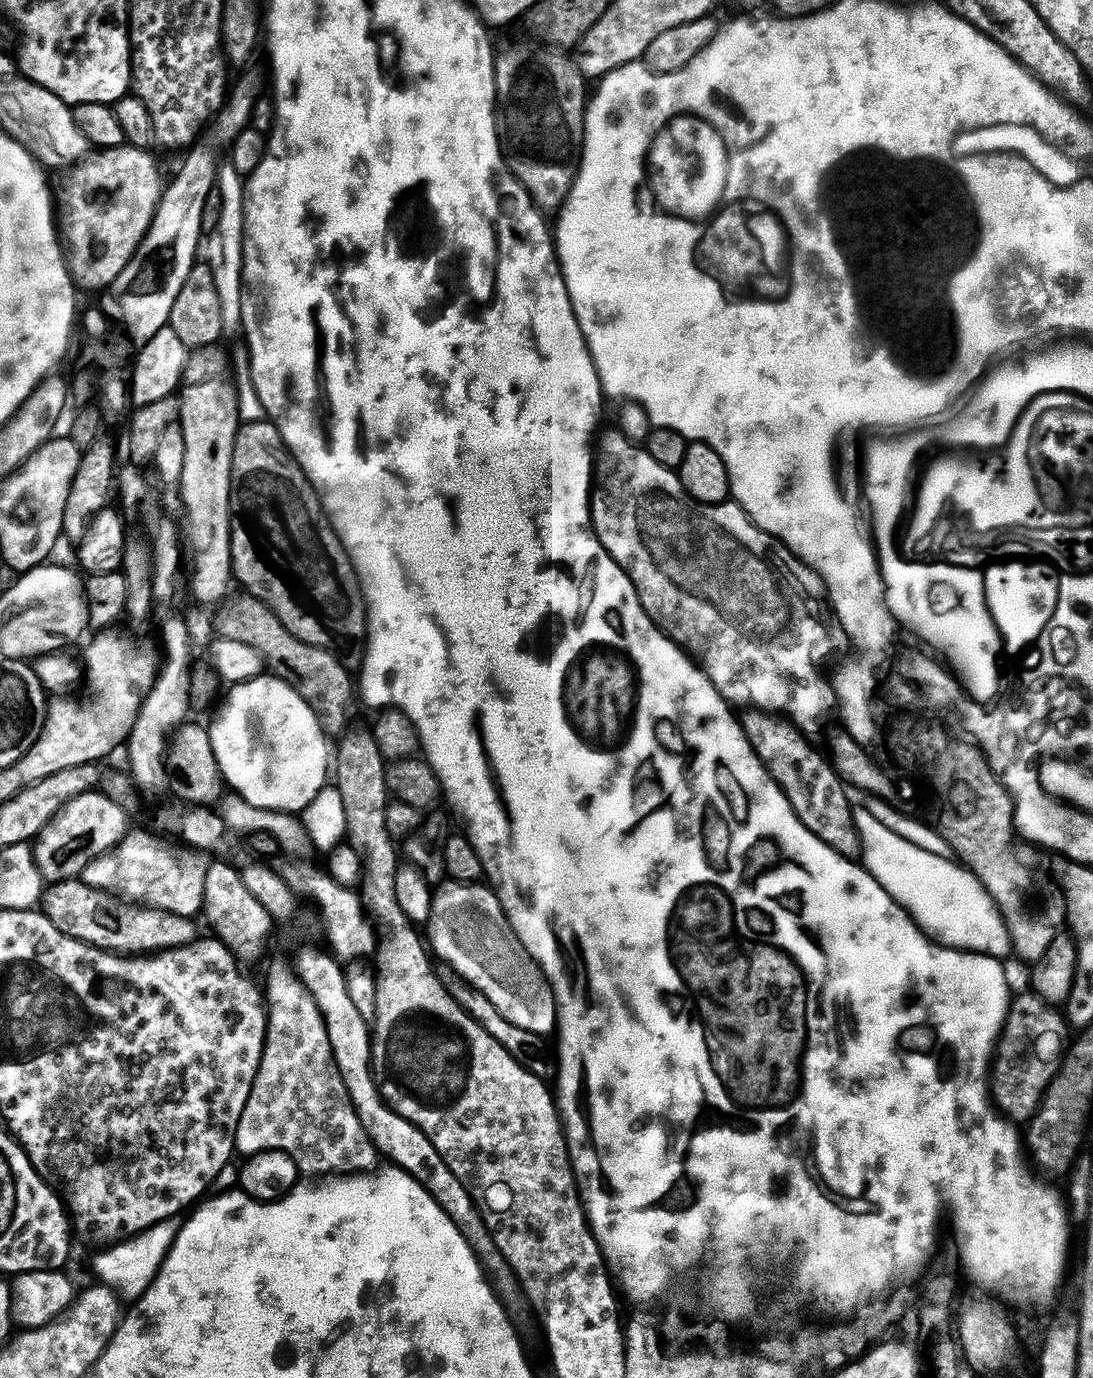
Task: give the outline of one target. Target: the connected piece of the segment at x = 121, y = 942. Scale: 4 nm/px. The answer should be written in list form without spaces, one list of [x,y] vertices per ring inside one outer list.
[[[80,878],[51,885],[43,893],[42,911],[54,926],[58,926],[58,930],[62,930],[62,934],[117,954],[152,954],[157,950],[167,950],[184,938],[179,936],[187,934],[189,924],[187,919],[173,922],[163,912],[125,902],[119,895],[94,888]]]

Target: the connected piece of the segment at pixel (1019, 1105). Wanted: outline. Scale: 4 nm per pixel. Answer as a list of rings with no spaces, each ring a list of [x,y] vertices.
[[[1025,992],[1025,996],[1011,1001],[990,1069],[990,1095],[997,1109],[1020,1126],[1027,1125],[1039,1112],[1040,1103],[1050,1082],[1054,1082],[1066,1051],[1065,1017],[1061,1013],[1059,1016],[1056,1013],[1059,1011],[1038,998],[1035,992]]]

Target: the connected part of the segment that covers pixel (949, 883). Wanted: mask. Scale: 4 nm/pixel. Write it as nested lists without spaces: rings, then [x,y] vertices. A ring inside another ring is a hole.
[[[857,807],[854,812],[856,830],[862,845],[862,864],[868,873],[895,898],[897,904],[920,925],[921,929],[933,941],[943,947],[962,952],[979,952],[982,956],[1004,958],[1009,955],[1012,940],[1008,936],[1008,927],[1000,917],[1000,911],[982,886],[982,882],[973,872],[969,872],[963,863],[955,859],[943,860],[935,854],[920,850],[898,834],[891,833],[884,822],[879,821],[873,811]]]

